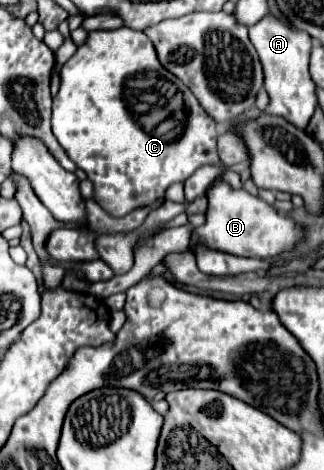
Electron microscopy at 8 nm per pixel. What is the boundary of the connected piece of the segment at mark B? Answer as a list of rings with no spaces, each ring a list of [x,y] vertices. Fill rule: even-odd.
[[[218,176],[206,190],[208,210],[206,224],[194,228],[192,244],[202,240],[208,248],[236,254],[236,256],[252,256],[252,258],[276,258],[282,252],[290,250],[304,234],[294,224],[292,218],[280,214],[274,206],[266,204],[262,198],[248,194],[244,188],[232,188],[222,176]]]

